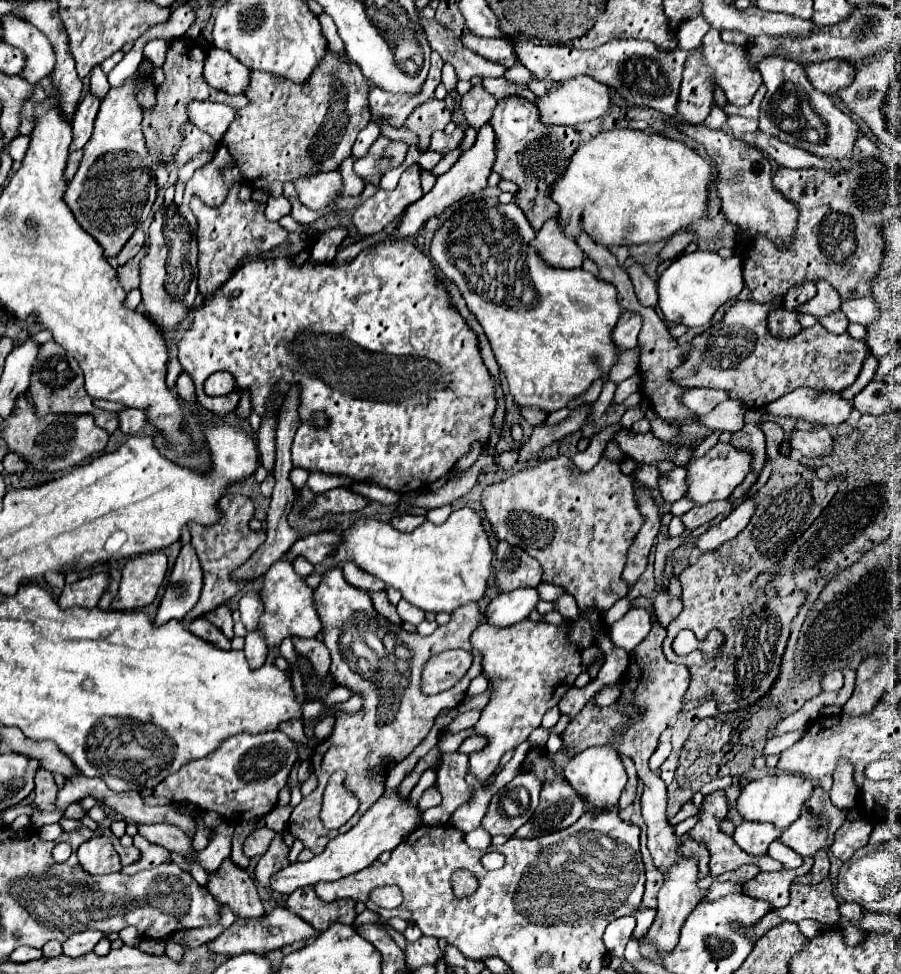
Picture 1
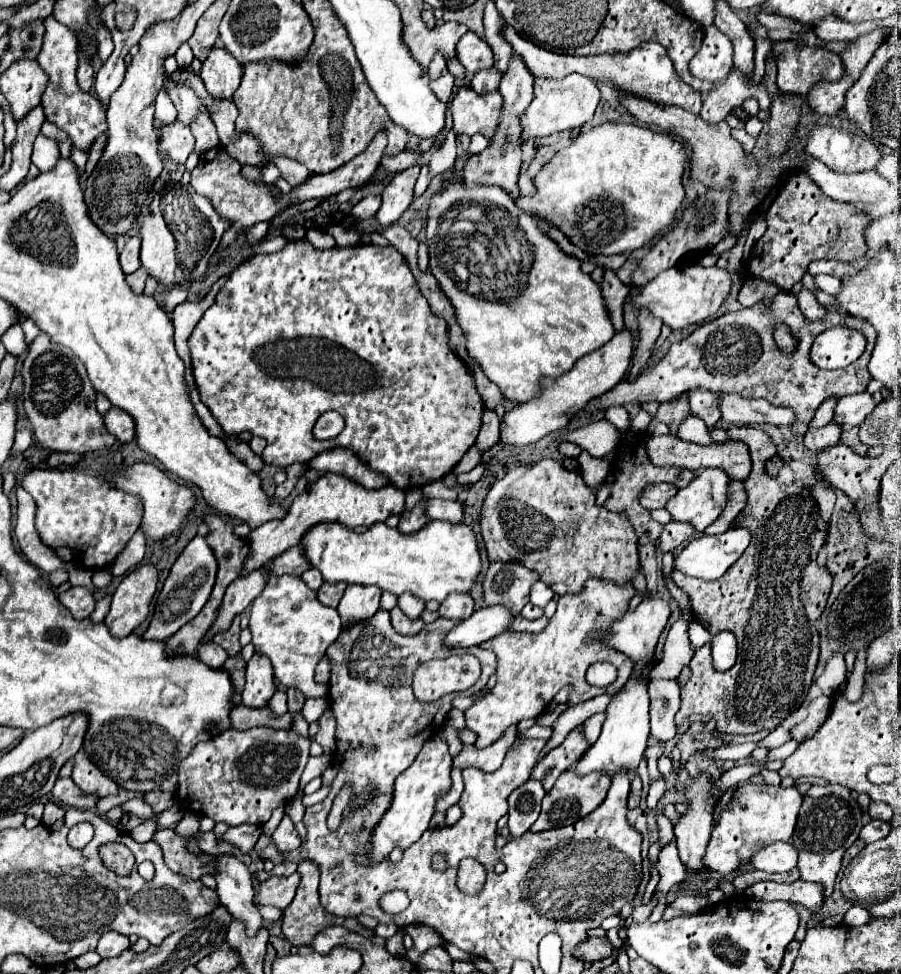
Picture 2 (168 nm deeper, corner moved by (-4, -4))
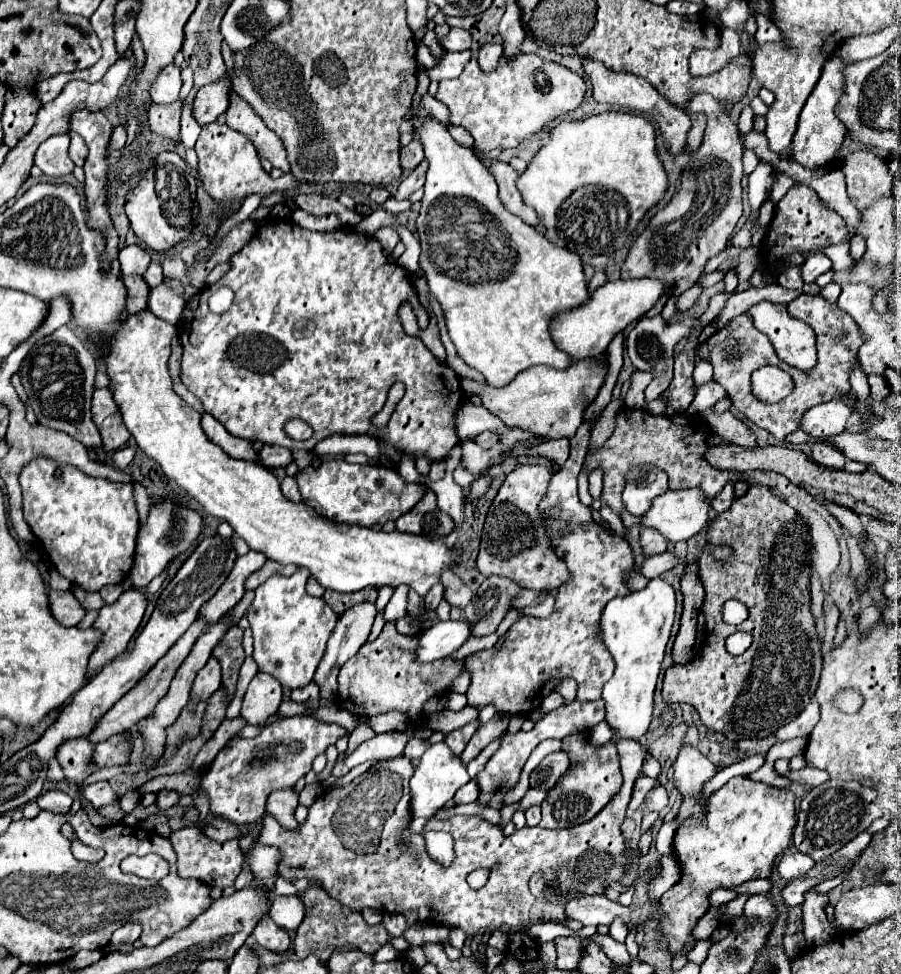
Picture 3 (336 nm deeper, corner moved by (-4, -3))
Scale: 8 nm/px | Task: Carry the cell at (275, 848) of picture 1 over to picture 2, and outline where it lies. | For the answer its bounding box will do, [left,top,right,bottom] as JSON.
[272,816,300,852]

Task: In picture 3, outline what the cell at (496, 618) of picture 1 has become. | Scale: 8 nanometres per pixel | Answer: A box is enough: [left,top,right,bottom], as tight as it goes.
[416,621,470,663]

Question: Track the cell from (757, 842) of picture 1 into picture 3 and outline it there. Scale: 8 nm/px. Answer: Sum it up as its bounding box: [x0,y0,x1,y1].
[776,853,816,881]

